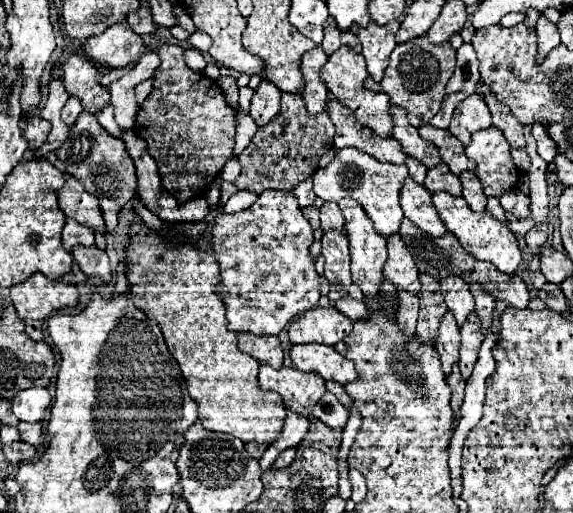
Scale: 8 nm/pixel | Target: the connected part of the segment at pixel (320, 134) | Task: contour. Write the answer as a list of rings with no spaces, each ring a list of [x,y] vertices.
[[[283,93],[281,109],[269,125],[263,125],[253,135],[251,143],[239,157],[241,175],[237,177],[237,189],[247,189],[253,193],[263,193],[265,189],[279,189],[279,191],[293,191],[303,179],[311,177],[319,165],[319,159],[331,149],[333,145],[335,125],[329,119],[329,113],[323,111],[317,117],[309,117],[305,109],[305,101],[301,95]]]

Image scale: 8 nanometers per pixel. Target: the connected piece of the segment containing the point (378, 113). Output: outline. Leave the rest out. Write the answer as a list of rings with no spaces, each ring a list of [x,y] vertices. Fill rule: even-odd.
[[[341,45],[329,59],[327,65],[323,67],[323,81],[327,85],[327,89],[349,109],[353,109],[357,121],[361,121],[365,127],[373,129],[377,135],[381,137],[389,137],[393,133],[393,117],[389,115],[391,111],[391,99],[385,93],[373,93],[369,89],[365,89],[363,81],[369,77],[367,67],[365,67],[365,59],[361,53],[355,53],[353,49]]]

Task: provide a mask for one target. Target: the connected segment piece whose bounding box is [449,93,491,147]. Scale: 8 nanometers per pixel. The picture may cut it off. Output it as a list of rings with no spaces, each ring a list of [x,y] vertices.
[[[473,93],[457,105],[449,131],[467,147],[471,143],[471,135],[487,127],[491,127],[491,113],[485,101],[477,93]]]

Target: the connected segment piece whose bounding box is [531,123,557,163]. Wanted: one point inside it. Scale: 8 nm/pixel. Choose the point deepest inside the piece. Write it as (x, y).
(545, 147)

